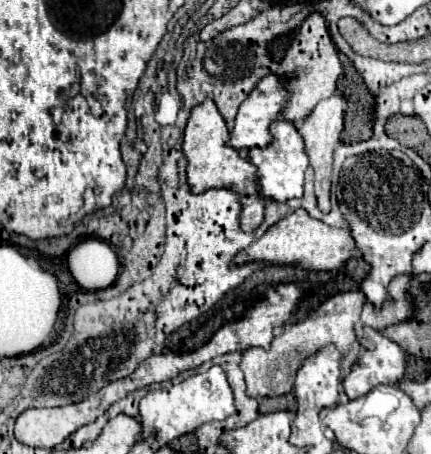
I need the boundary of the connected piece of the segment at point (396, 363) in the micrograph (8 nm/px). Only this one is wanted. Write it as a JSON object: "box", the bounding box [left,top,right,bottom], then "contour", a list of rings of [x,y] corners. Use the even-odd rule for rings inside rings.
{"box":[344,326,406,400],"contour":[[[364,326],[364,332],[366,332],[366,336],[368,336],[370,340],[374,340],[376,348],[374,348],[372,352],[366,350],[366,352],[358,358],[358,362],[352,366],[350,374],[344,378],[344,390],[346,390],[346,394],[348,394],[350,400],[364,396],[366,392],[370,392],[370,390],[372,390],[374,386],[378,386],[378,384],[396,386],[396,384],[402,380],[404,370],[406,370],[406,352],[404,352],[396,342],[392,342],[390,338],[386,338],[384,334],[380,334],[378,330],[370,328],[370,326]]]}

